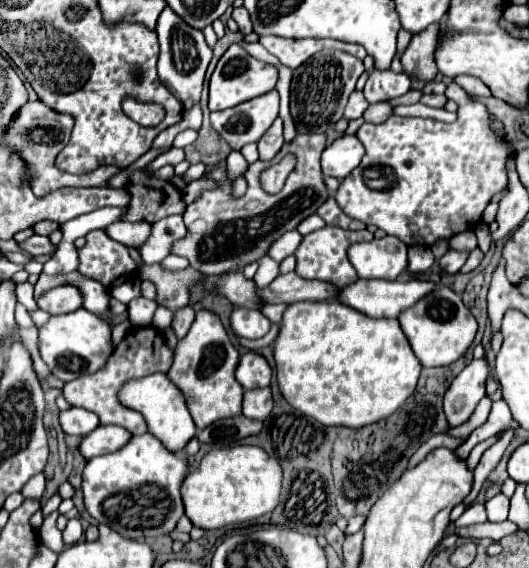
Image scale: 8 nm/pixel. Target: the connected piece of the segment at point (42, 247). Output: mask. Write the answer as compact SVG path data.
M31 236L31 238L27 238L25 242L19 242L19 248L23 250L23 252L27 252L27 254L31 254L31 256L39 256L39 254L49 254L49 252L53 252L55 248L51 246L51 242L49 242L49 238L47 236Z

